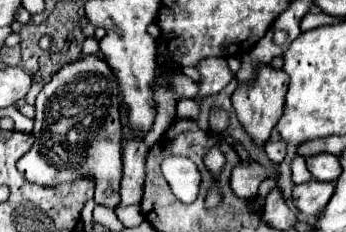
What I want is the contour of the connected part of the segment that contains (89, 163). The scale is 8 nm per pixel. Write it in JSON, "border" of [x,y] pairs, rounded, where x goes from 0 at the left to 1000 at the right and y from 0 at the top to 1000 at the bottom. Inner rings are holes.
{"border":[[[283,237],[237,246],[156,315],[150,349],[104,418],[98,625],[64,694],[58,746],[110,797],[168,797],[225,763],[272,763],[283,884],[335,892],[353,772],[353,530],[341,341]]]}

